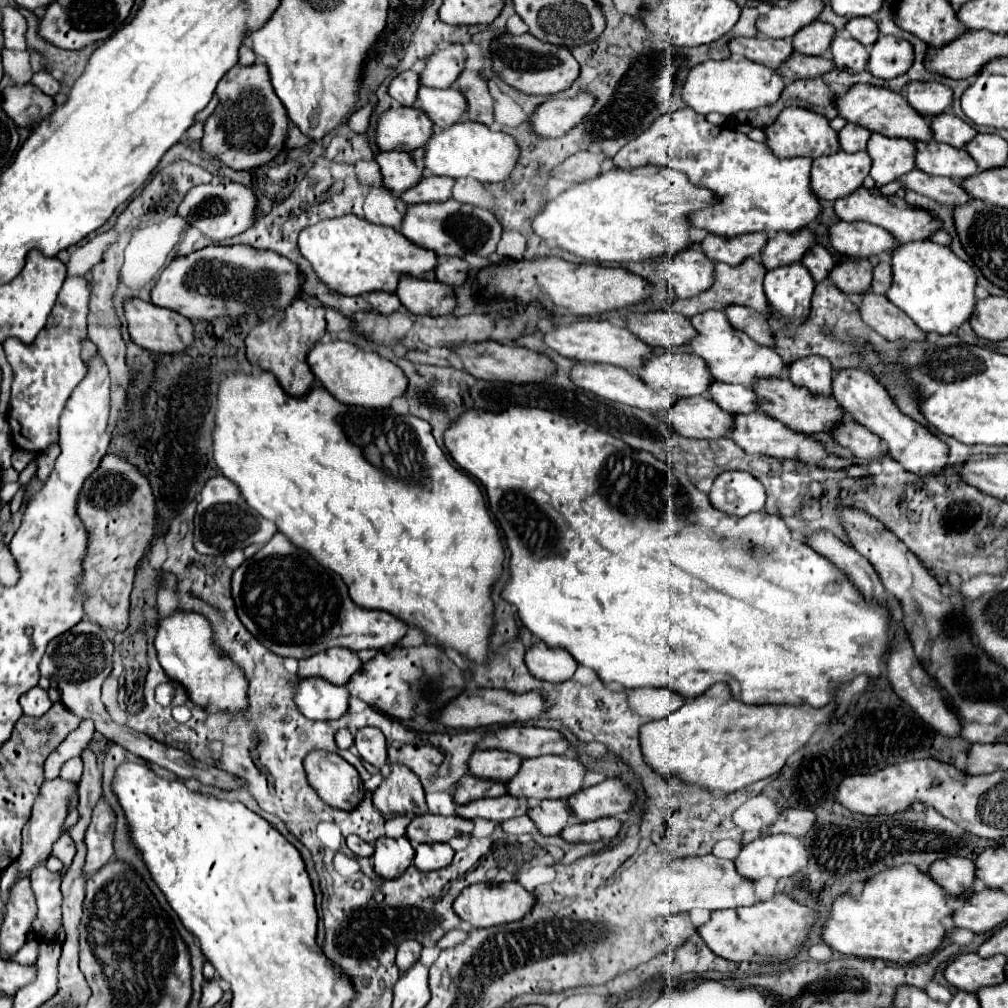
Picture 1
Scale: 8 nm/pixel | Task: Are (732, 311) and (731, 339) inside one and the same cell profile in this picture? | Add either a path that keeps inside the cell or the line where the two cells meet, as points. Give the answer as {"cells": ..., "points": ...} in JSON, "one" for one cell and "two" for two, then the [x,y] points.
{"cells":"two","points":[[724,311],[731,326],[734,326],[737,330],[742,330],[757,344],[774,348]]}

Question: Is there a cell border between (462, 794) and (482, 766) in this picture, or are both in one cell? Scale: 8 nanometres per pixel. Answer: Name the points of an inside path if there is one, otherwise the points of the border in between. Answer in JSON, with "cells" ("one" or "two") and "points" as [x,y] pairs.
{"cells":"two","points":[[468,773],[475,775],[477,778],[493,779],[497,782],[506,783]]}

